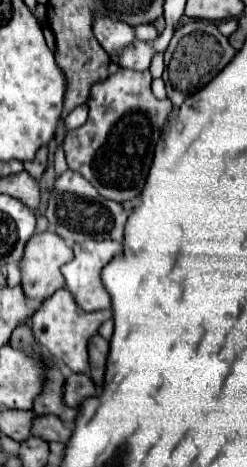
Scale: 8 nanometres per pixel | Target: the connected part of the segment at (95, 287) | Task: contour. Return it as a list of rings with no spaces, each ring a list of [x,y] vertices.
[[[84,240],[76,246],[72,246],[74,250],[74,258],[72,262],[68,262],[64,268],[62,268],[62,276],[66,280],[64,288],[74,296],[74,302],[78,302],[78,306],[86,312],[94,312],[94,310],[104,310],[104,308],[110,308],[110,296],[108,292],[104,290],[102,286],[102,280],[100,280],[100,272],[102,268],[116,256],[122,252],[122,246],[118,242],[112,242],[112,240],[102,240],[102,242],[96,242],[96,240]]]

